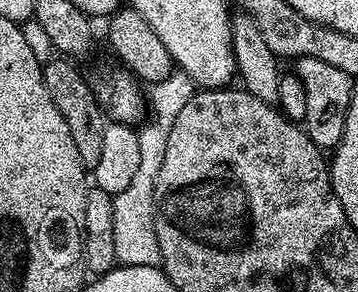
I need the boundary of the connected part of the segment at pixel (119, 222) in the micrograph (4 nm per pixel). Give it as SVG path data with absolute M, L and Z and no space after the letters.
M173 70L165 80L154 83L148 91L148 120L137 132L138 144L140 145L140 167L137 168L136 175L133 176L133 181L129 187L113 196L113 234L120 265L137 267L160 267L162 265L155 224L157 174L160 172L161 162L165 156L165 147L168 144L168 134L172 131L173 121L176 120L185 104L192 99L196 89L192 78L187 73Z

